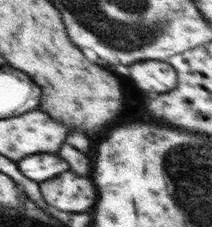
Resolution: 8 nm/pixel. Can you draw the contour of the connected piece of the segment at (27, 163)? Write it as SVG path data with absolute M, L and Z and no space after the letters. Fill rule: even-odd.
M32 155L32 157L24 157L20 163L18 163L20 171L24 177L32 179L32 181L46 181L46 179L52 179L64 171L68 171L68 163L58 157L58 155Z

